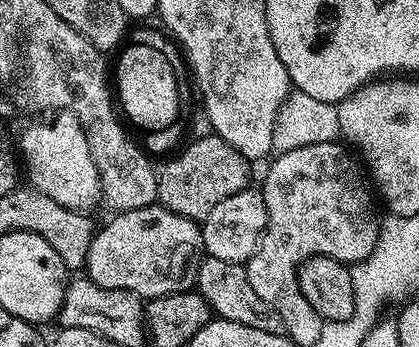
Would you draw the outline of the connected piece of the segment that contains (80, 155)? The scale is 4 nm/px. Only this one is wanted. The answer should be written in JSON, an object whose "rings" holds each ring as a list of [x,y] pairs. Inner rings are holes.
{"rings":[[[60,111],[53,117],[56,117],[53,121],[36,121],[26,126],[20,137],[20,149],[24,152],[22,165],[28,168],[27,184],[42,195],[50,195],[62,207],[88,213],[102,201],[100,176],[88,148],[88,137],[74,114]]]}

